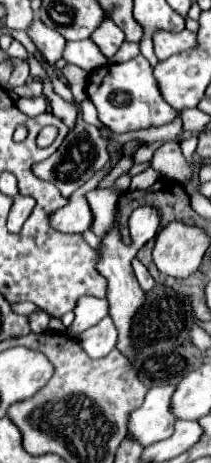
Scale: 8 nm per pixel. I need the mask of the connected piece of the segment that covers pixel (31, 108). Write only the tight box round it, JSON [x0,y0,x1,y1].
[17,96,47,116]

